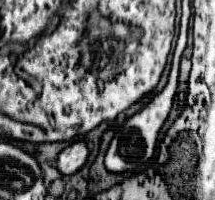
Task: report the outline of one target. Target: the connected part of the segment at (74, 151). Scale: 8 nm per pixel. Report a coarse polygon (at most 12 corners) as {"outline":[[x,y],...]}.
{"outline":[[86,141],[70,143],[58,155],[62,175],[76,173],[88,159]]}

